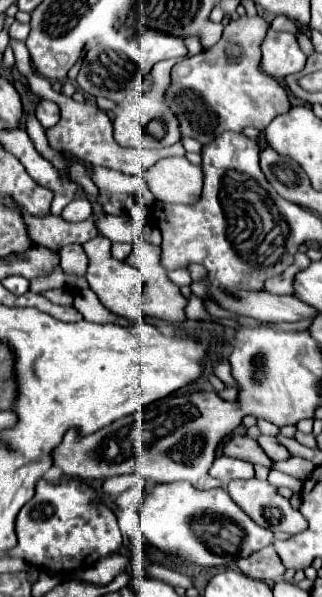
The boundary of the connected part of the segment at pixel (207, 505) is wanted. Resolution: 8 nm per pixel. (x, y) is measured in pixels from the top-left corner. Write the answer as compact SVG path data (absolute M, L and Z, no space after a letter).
M189 483L147 487L141 505L141 523L145 537L155 547L203 567L225 565L233 559L259 551L273 541L273 533L259 527L247 513L243 513L227 491L197 491Z

